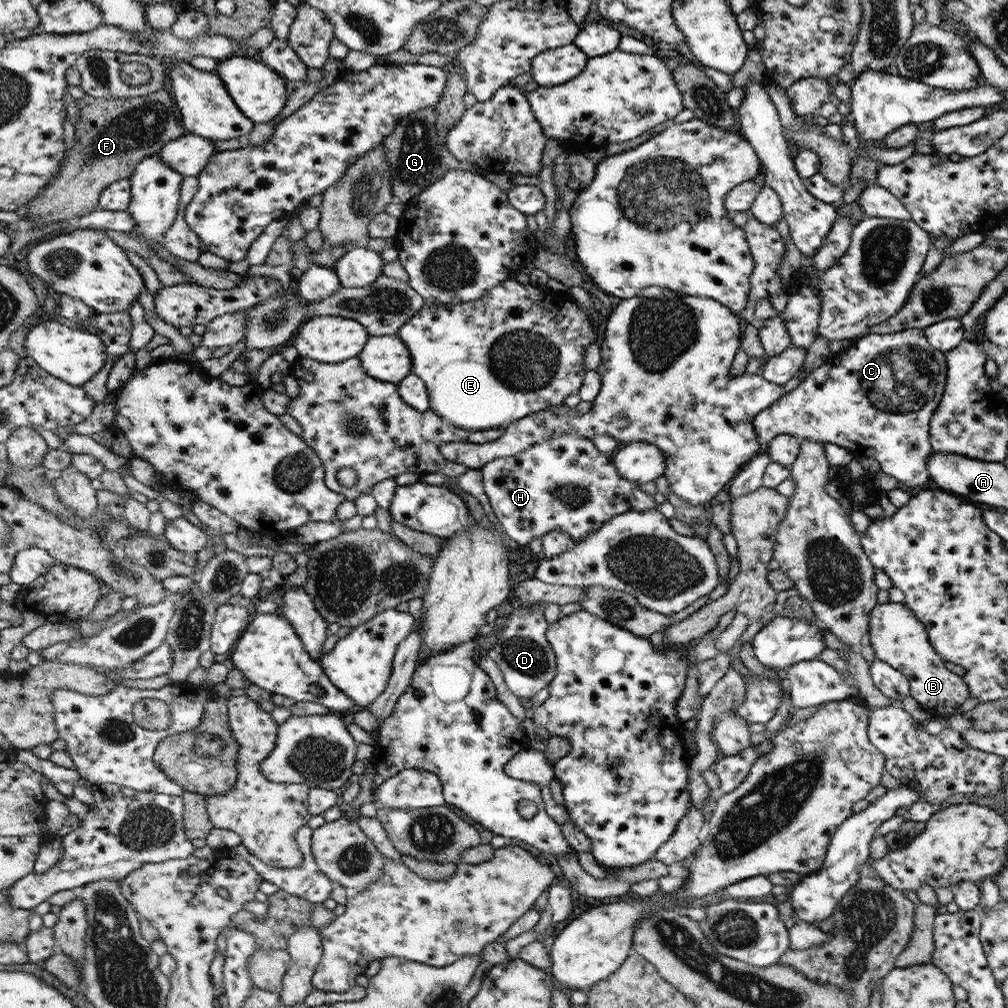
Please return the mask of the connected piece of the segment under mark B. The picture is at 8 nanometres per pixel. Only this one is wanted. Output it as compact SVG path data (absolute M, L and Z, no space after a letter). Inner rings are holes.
M890 601L884 604L877 603L870 612L867 634L870 637L870 645L876 653L875 658L893 666L908 678L910 696L924 709L936 714L946 708L959 708L966 698L971 697L964 678L948 670L945 661L930 645L926 630L904 603Z

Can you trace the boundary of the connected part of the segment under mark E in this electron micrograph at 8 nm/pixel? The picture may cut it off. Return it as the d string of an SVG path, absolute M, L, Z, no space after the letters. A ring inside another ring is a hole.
M514 278L506 280L498 287L491 288L486 295L479 299L463 302L460 304L436 304L432 301L425 301L423 307L417 312L416 316L407 320L397 335L407 345L408 352L411 353L412 370L411 374L419 376L424 384L427 385L430 393L430 411L439 414L445 421L451 422L462 429L469 431L487 431L488 429L497 429L498 427L508 426L518 420L524 419L530 413L544 411L549 407L562 404L562 400L570 394L579 394L580 387L583 386L584 375L588 370L584 367L584 350L588 344L592 344L598 340L598 334L594 332L590 318L579 305L574 304L574 308L570 306L572 302L566 302L564 298L556 298L554 291L548 286L536 286L534 284L520 284Z

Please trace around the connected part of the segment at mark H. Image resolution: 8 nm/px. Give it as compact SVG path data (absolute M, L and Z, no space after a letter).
M573 432L553 434L548 440L543 440L543 442L535 444L535 446L527 448L524 452L519 452L519 454L515 454L514 456L491 460L491 462L488 462L484 467L480 468L480 470L483 474L483 487L496 518L498 518L500 524L503 526L504 532L521 546L529 545L534 538L544 538L550 531L564 531L566 534L569 534L570 540L576 542L577 540L582 540L587 534L598 531L607 520L614 518L616 515L623 515L628 511L645 511L657 506L657 504L654 504L654 500L652 500L652 495L642 491L638 482L626 480L619 475L618 468L612 466L612 462L608 460L608 455L602 455L600 451L596 449L596 446L592 443L592 438L584 438Z

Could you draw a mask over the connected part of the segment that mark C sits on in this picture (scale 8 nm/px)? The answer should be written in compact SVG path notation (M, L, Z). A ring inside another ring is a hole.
M908 328L906 330L894 333L888 333L885 335L871 334L864 335L856 340L855 344L852 344L844 353L840 353L838 356L830 354L830 357L825 361L822 366L819 366L816 370L809 372L807 377L802 379L802 382L796 385L794 390L791 390L789 394L785 394L783 398L771 407L760 412L755 417L754 425L755 431L759 435L760 444L765 444L766 448L772 443L773 439L776 439L780 434L789 434L797 439L817 440L818 442L832 443L846 448L853 458L874 458L876 462L879 462L881 470L886 474L890 474L892 478L896 478L897 482L902 487L919 487L925 488L931 486L930 475L928 472L928 459L933 453L931 442L929 441L929 429L932 415L939 406L940 399L945 391L945 380L947 377L947 360L944 352L940 352L930 346L927 341L923 329L920 328Z

